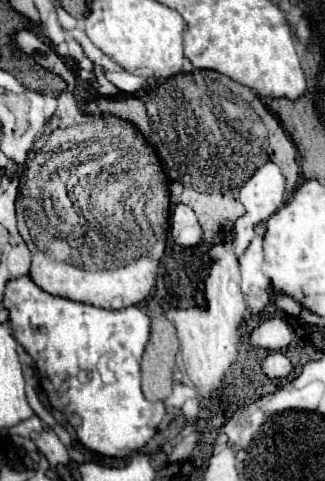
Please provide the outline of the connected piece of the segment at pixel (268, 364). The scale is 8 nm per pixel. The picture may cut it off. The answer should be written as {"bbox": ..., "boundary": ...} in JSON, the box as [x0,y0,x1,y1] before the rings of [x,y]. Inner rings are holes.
{"bbox":[262,352,292,378],"boundary":[[[274,352],[274,354],[268,354],[264,364],[262,364],[262,370],[266,376],[270,378],[284,378],[292,372],[292,362],[280,354],[280,352]]]}

